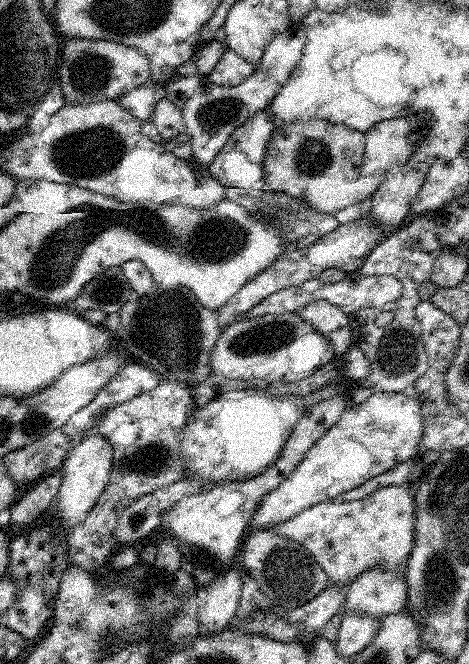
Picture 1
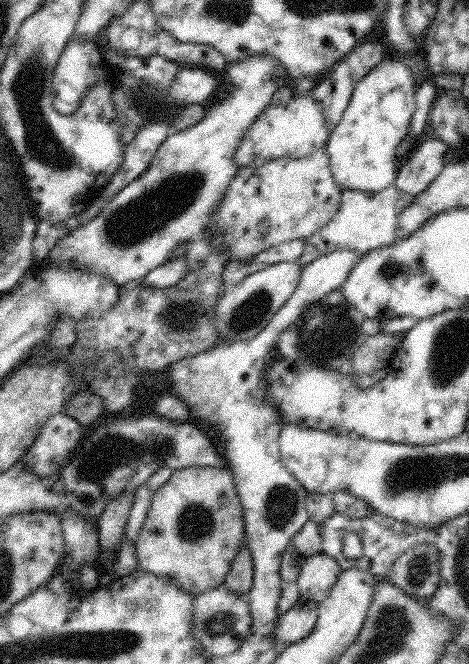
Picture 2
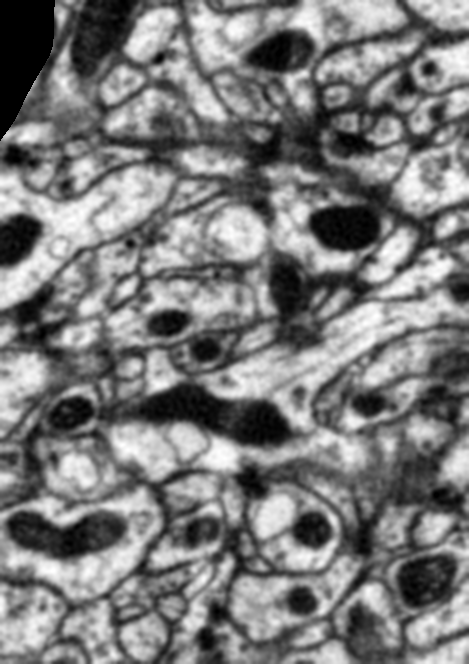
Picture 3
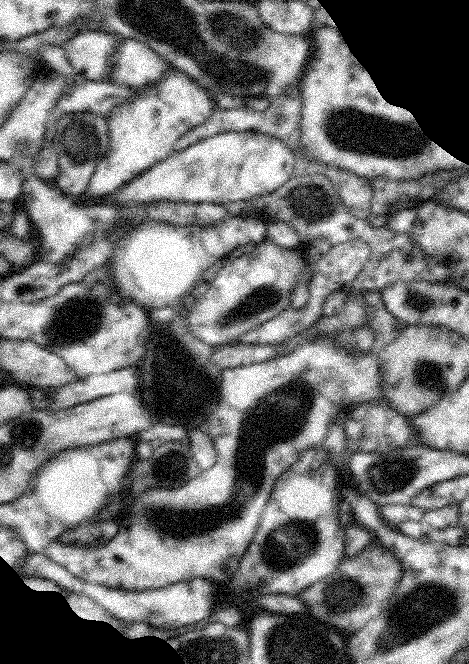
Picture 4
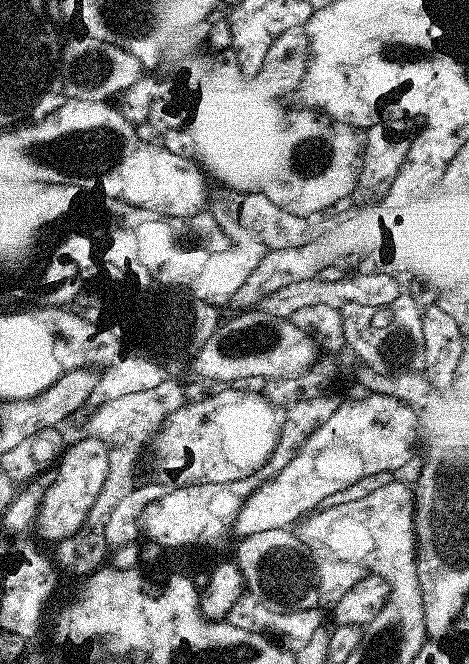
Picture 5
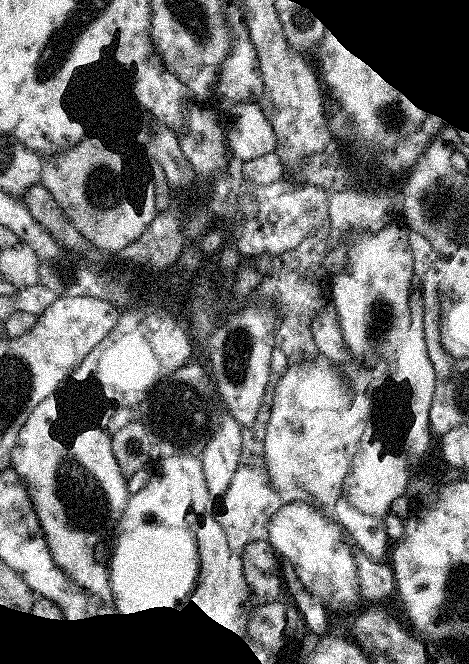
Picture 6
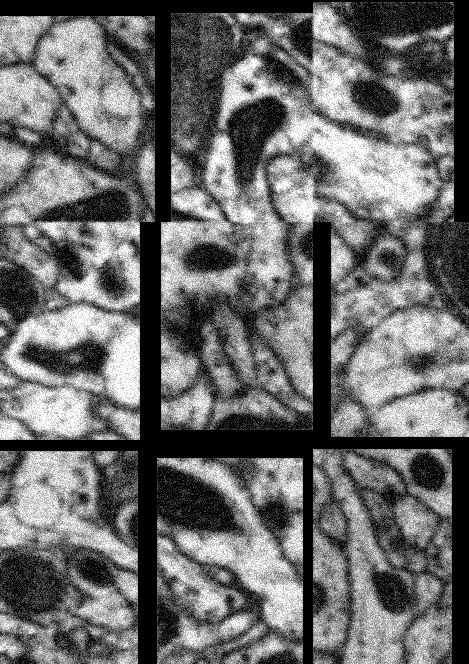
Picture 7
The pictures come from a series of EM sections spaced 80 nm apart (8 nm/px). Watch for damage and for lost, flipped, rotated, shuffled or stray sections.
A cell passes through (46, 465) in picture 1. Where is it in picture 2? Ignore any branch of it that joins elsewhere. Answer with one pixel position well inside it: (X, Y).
(424, 161)

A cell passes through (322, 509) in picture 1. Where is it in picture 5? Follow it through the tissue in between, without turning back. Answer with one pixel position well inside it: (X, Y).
(374, 536)

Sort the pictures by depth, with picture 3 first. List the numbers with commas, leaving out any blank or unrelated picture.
3, 4, 1, 5, 6, 2, 7

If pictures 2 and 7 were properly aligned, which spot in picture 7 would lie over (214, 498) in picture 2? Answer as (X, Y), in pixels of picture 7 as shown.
(327, 616)

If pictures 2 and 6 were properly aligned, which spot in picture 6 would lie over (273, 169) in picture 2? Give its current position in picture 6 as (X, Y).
(347, 453)

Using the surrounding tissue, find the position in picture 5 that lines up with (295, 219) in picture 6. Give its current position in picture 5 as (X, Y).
(386, 340)

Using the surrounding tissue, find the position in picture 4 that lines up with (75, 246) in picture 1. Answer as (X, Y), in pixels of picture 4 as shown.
(185, 519)

